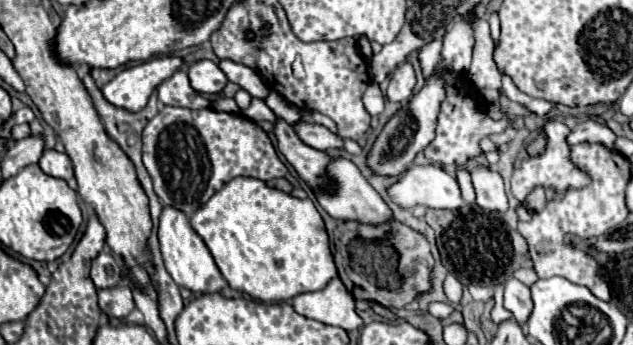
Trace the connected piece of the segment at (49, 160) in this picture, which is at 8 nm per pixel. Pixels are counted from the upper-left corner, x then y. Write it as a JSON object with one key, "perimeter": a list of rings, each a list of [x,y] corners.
{"perimeter":[[[46,149],[38,161],[40,169],[50,177],[60,177],[64,181],[74,177],[74,169],[70,167],[70,159],[66,153],[58,153],[54,149]]]}

